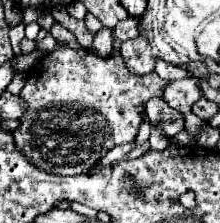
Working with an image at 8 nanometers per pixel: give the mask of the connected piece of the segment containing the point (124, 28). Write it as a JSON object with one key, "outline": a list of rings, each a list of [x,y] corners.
{"outline":[[[130,16],[124,18],[124,22],[118,22],[114,26],[114,38],[118,38],[120,42],[136,38],[140,34],[140,24],[142,24],[140,18],[130,18]]]}

